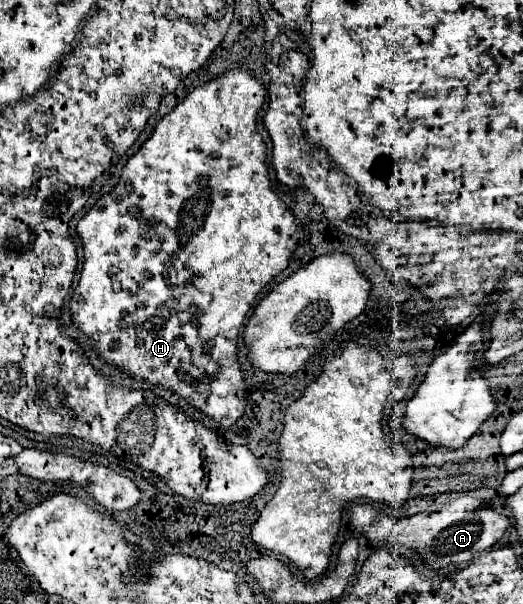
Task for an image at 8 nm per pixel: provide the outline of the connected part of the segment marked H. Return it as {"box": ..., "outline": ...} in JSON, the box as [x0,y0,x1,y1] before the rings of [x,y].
{"box":[70,68,298,428],"outline":[[[230,68],[224,74],[204,82],[202,86],[194,88],[182,102],[174,106],[172,112],[168,112],[156,126],[150,138],[140,146],[140,150],[128,158],[122,180],[118,186],[112,188],[110,194],[102,196],[88,214],[82,216],[78,222],[78,234],[84,242],[84,266],[80,274],[80,282],[70,298],[70,312],[72,320],[78,324],[78,328],[92,336],[94,348],[100,352],[102,358],[106,358],[110,364],[120,366],[128,374],[148,380],[154,384],[162,384],[178,396],[186,398],[190,404],[194,404],[198,410],[202,410],[206,416],[212,416],[222,424],[222,428],[230,428],[242,414],[246,406],[246,398],[242,398],[240,404],[240,390],[246,390],[246,382],[242,376],[242,368],[238,362],[238,336],[240,326],[244,326],[244,320],[248,312],[252,310],[252,304],[256,296],[262,292],[262,288],[278,274],[282,272],[292,254],[298,248],[298,222],[292,214],[292,210],[280,200],[280,196],[272,190],[270,178],[268,178],[268,166],[266,166],[266,144],[256,128],[256,116],[266,102],[266,86],[254,76],[250,68]]]}

